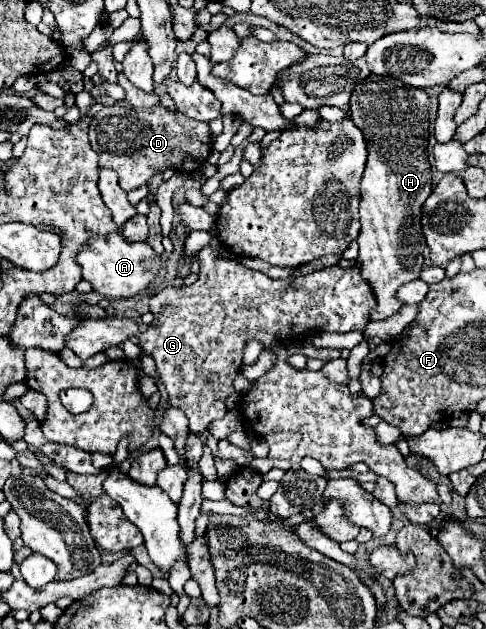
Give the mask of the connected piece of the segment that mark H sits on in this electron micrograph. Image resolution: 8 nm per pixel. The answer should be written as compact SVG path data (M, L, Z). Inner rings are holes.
M367 76L357 84L353 90L353 96L349 100L349 118L357 128L361 128L365 142L367 142L367 164L365 172L361 178L361 204L359 204L359 214L361 214L361 232L359 232L359 256L357 260L339 260L341 268L359 268L361 276L369 282L373 288L377 306L369 314L369 320L385 320L393 314L397 314L403 306L403 302L397 298L397 290L411 282L417 280L421 270L423 270L423 254L427 244L421 232L421 206L427 200L427 196L433 190L431 184L431 166L427 160L427 140L429 140L429 98L425 90L413 88L403 84L401 80L393 80L391 76Z

